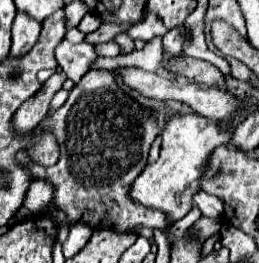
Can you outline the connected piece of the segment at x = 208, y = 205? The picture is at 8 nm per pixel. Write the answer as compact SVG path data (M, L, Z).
M199 191L199 195L195 195L193 201L201 209L201 213L207 217L219 217L223 213L223 201L215 199L213 195L207 195L205 191Z

